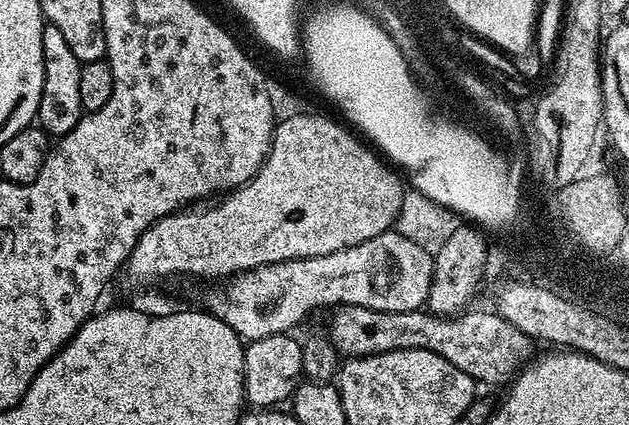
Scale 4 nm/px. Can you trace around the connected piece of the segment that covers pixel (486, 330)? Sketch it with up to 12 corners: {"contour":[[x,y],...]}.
{"contour":[[341,305],[342,356],[431,350],[475,383],[509,383],[532,339],[493,309],[457,316]]}

